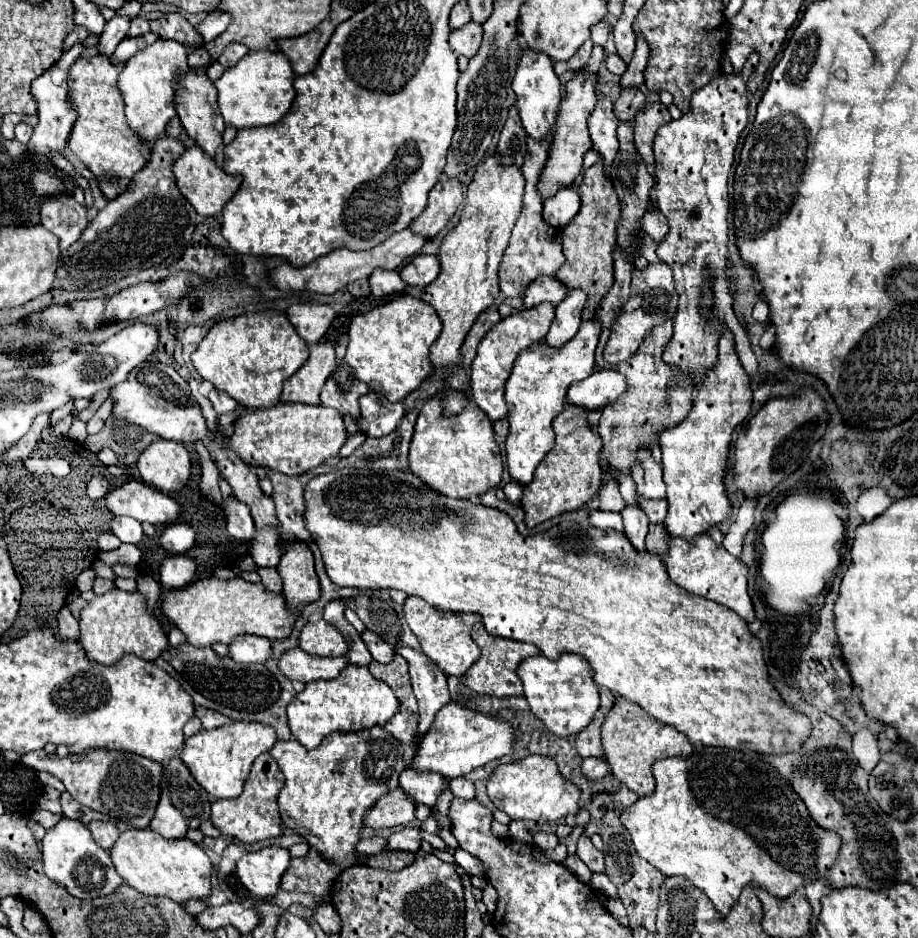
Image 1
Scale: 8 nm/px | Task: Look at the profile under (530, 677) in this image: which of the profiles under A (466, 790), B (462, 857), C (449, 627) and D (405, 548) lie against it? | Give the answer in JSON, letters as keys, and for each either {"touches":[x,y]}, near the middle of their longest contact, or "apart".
{"A":"apart","B":"apart","C":"apart","D":{"touches":[582,657]}}

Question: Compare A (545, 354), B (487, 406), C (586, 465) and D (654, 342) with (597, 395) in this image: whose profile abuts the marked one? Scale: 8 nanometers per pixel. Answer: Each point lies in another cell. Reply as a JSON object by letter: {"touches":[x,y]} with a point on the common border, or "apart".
{"A":{"touches":[576,381]},"B":"apart","C":{"touches":[578,405]},"D":{"touches":[623,376]}}

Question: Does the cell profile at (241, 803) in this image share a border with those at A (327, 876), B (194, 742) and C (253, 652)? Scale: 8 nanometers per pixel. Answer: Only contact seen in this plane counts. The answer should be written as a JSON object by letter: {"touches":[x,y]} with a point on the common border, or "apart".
{"A":"apart","B":{"touches":[243,783]},"C":"apart"}

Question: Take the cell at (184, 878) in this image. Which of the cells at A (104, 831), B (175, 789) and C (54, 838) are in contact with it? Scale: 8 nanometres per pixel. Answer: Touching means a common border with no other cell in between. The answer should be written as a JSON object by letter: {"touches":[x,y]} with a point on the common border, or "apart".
{"A":{"touches":[115,841]},"B":{"touches":[165,837]},"C":{"touches":[114,867]}}

